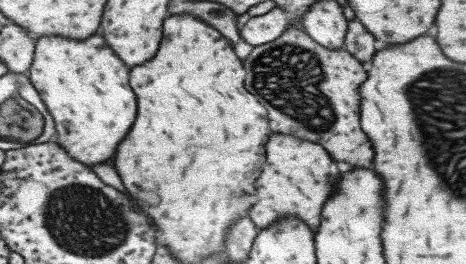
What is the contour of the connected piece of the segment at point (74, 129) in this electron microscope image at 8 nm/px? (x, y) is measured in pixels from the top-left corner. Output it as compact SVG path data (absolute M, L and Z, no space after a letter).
M99 32L82 40L38 37L33 40L33 59L25 73L54 121L57 145L89 169L107 163L135 119L135 97L127 85L127 67Z

